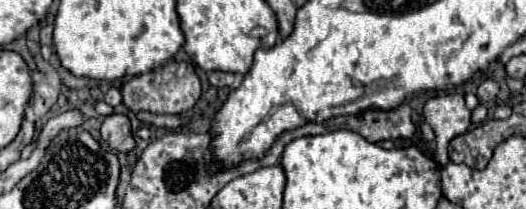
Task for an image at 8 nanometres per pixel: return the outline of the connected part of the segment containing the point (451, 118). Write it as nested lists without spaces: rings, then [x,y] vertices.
[[[462,94],[434,96],[424,106],[424,120],[432,126],[436,134],[436,162],[440,166],[448,164],[448,144],[458,134],[470,128],[470,110],[464,104]]]

